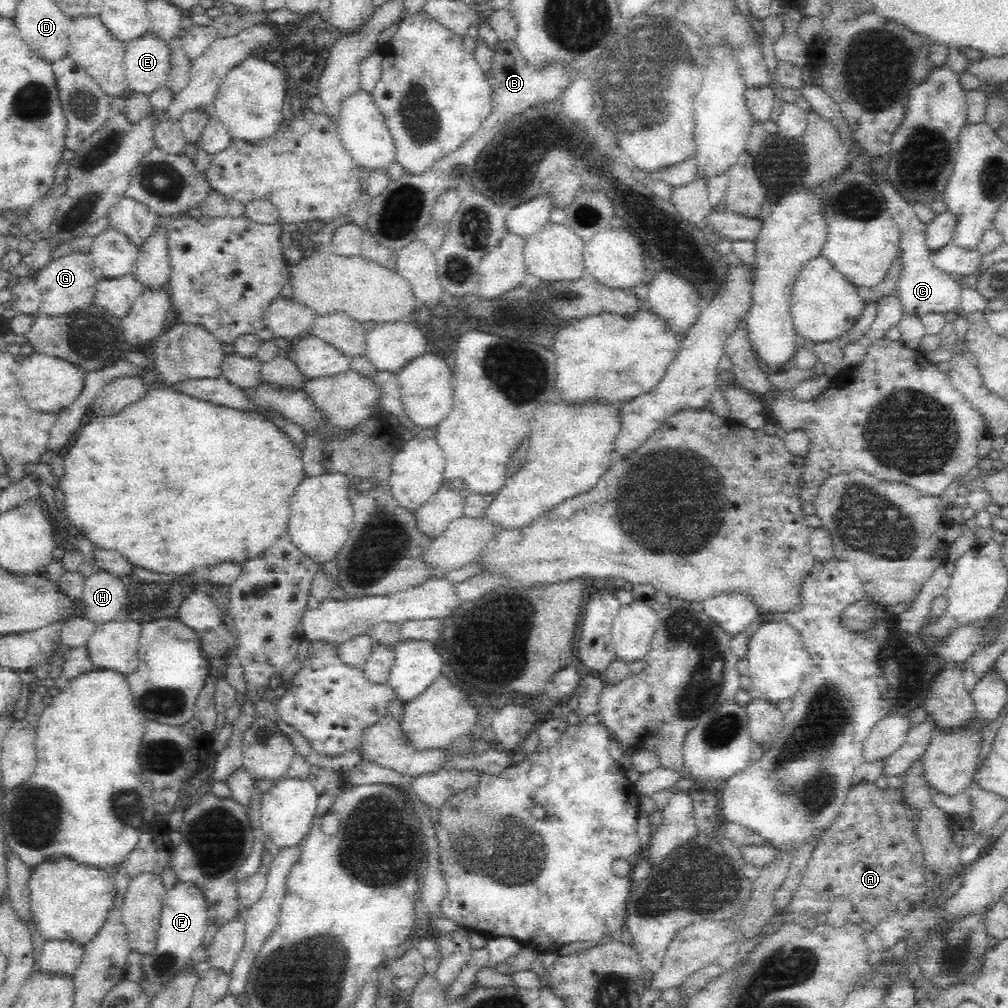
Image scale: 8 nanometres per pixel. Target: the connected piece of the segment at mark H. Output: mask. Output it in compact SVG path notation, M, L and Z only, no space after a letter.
M100 570L85 578L81 594L80 617L92 624L116 622L125 610L123 582Z

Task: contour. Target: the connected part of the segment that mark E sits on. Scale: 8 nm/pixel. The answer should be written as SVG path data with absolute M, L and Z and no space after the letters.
M146 32L125 45L123 68L128 96L138 93L149 95L166 87L171 68L166 43Z

